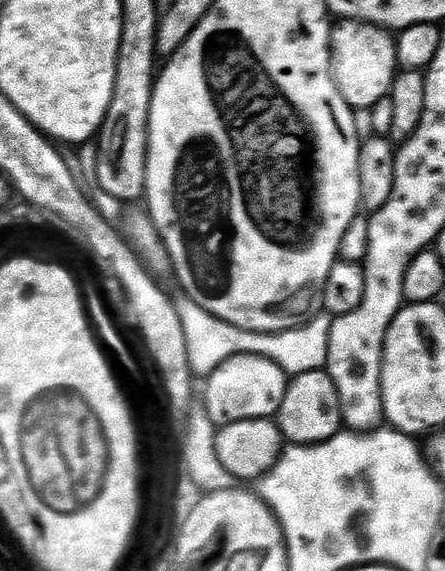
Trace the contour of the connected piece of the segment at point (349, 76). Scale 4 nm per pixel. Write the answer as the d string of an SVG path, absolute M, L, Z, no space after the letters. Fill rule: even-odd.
M347 19L339 24L332 30L332 73L353 110L371 111L380 99L391 94L398 74L396 42L389 30L378 25Z

